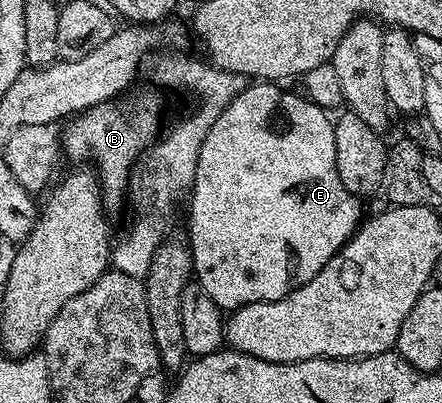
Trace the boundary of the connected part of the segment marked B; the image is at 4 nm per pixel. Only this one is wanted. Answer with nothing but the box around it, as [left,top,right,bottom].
[60,95,159,208]

